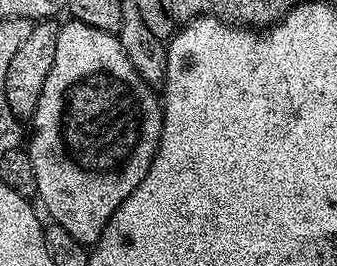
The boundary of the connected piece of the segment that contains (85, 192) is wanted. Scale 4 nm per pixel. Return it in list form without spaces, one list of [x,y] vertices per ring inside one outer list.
[[[74,19],[68,22],[59,26],[53,71],[49,71],[45,91],[37,99],[37,111],[30,126],[29,152],[33,172],[37,174],[37,197],[43,200],[50,220],[65,227],[82,245],[91,247],[101,239],[113,211],[145,179],[163,130],[163,106],[156,90],[129,63],[129,55],[125,55],[115,33],[106,33]]]

